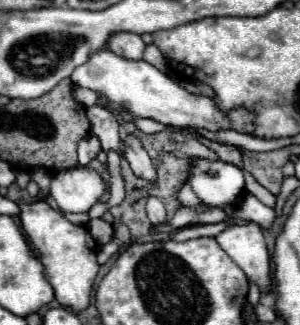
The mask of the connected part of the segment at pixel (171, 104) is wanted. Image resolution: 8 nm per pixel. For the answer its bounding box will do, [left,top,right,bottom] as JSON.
[72,48,254,134]

